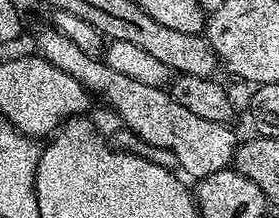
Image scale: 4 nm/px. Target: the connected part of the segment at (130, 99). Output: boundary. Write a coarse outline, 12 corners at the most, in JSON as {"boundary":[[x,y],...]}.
{"boundary":[[50,25],[39,58],[77,77],[141,142],[198,181],[232,166],[237,138],[170,90],[81,53]]}

